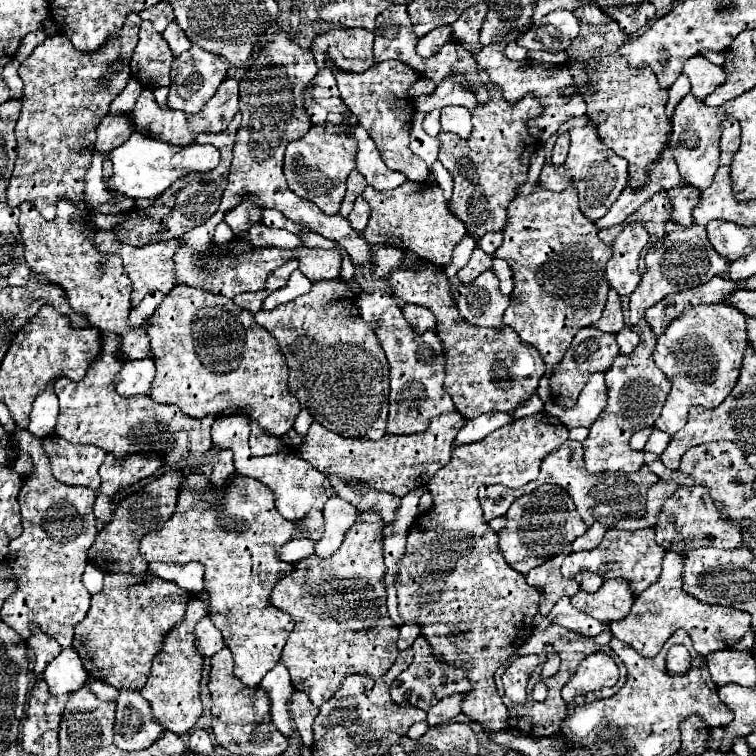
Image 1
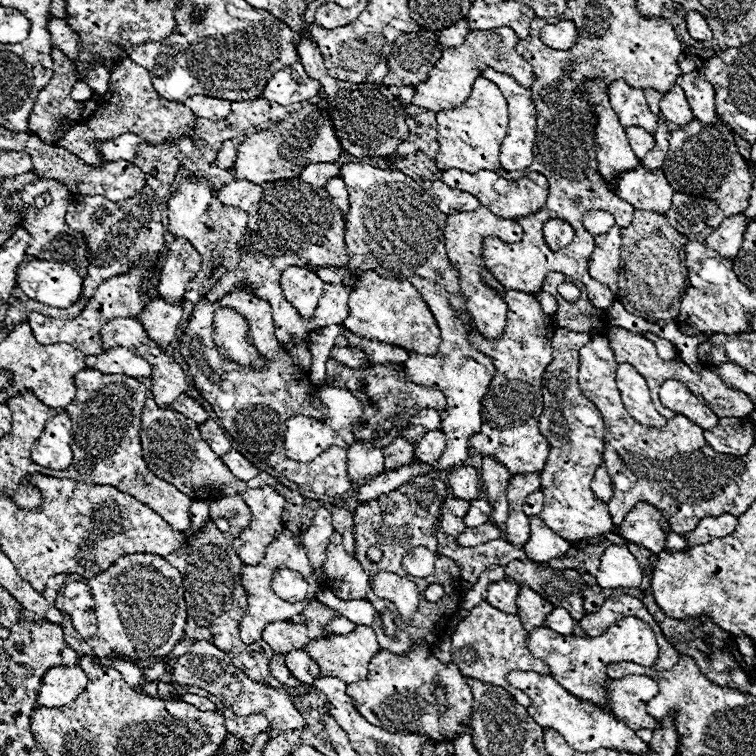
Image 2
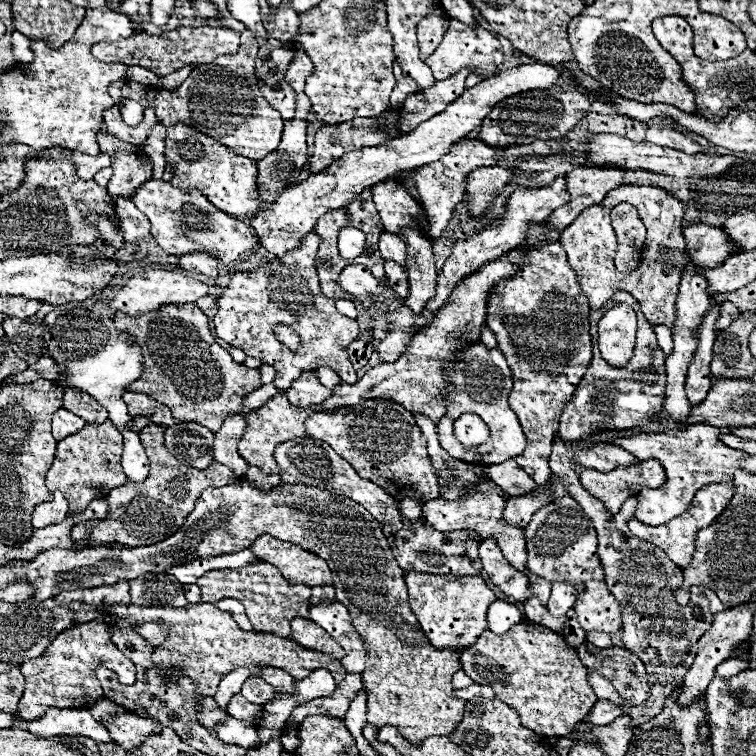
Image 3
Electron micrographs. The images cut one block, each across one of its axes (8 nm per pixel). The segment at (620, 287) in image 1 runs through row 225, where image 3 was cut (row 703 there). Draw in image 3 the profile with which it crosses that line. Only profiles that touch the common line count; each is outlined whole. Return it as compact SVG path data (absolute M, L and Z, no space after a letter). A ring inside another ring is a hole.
M582 644L582 648L576 652L584 666L612 680L616 692L626 700L628 706L638 706L648 700L650 688L646 668L630 650L620 646L592 648L590 644Z

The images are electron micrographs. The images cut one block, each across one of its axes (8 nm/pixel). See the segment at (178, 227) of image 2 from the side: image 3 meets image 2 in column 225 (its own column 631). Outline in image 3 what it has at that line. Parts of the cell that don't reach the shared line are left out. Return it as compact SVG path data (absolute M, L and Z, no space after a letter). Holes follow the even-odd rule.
M620 202L610 212L612 226L618 238L616 250L616 270L620 274L632 274L640 266L640 252L646 242L646 228L638 218L638 212L632 204Z

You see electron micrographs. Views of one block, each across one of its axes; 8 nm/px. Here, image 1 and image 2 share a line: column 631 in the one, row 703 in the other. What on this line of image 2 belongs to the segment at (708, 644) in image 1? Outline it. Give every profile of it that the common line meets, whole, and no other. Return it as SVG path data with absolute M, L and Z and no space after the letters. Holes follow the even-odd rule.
M626 676L620 680L606 682L610 690L610 706L618 720L626 722L630 728L658 728L660 722L646 712L646 702L658 694L656 680L648 676Z

